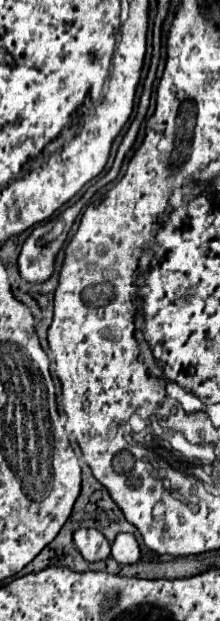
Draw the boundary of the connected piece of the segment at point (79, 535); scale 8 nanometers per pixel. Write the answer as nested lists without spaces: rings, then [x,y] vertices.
[[[78,528],[74,532],[74,544],[88,562],[106,560],[110,556],[108,540],[94,528]]]

